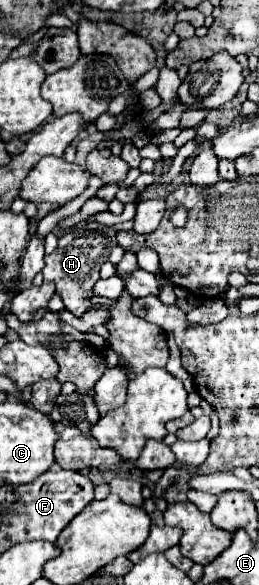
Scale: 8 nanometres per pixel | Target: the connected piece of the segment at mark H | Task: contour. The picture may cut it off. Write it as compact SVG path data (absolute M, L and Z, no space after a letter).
M130 222L118 224L118 226L96 226L84 224L84 230L70 230L64 236L60 236L58 248L46 256L46 266L42 270L44 282L54 282L56 284L56 294L62 298L64 308L72 312L74 316L82 316L90 308L90 298L94 296L92 288L98 280L98 270L100 266L108 260L110 250L116 246L116 234L120 230L132 230Z

